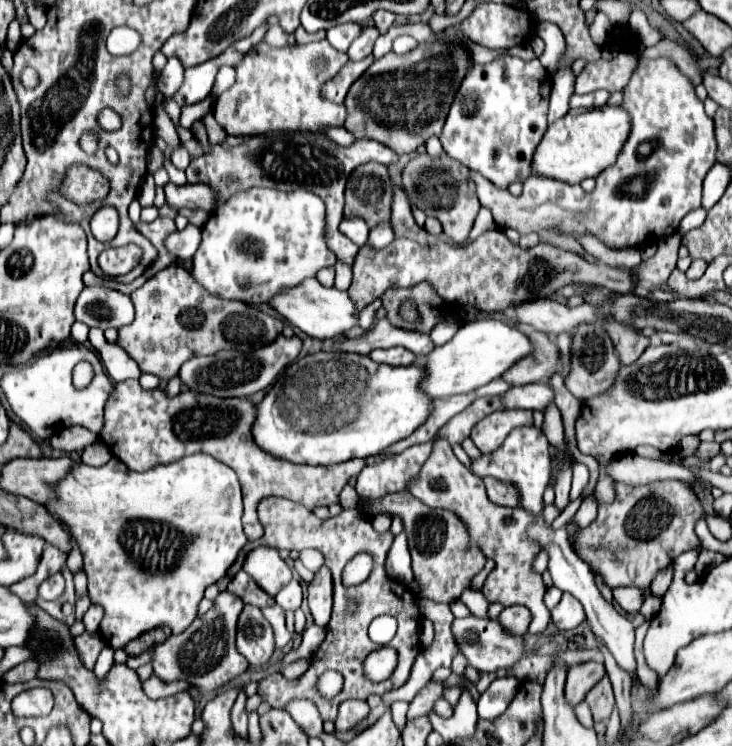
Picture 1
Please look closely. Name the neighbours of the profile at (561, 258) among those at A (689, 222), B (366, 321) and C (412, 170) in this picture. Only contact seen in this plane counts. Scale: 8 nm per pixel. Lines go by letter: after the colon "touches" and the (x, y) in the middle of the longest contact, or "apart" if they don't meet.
A: apart
B: touches (369, 303)
C: touches (457, 244)

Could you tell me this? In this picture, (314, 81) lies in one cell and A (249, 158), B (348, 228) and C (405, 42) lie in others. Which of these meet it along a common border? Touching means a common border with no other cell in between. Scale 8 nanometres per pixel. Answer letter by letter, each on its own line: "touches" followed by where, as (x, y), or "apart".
A: touches (275, 131)
B: apart
C: apart

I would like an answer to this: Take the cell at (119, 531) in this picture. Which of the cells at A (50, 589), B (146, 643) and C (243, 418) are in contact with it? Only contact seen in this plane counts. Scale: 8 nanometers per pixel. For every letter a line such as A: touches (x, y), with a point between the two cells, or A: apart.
A: apart
B: touches (147, 631)
C: touches (215, 459)

